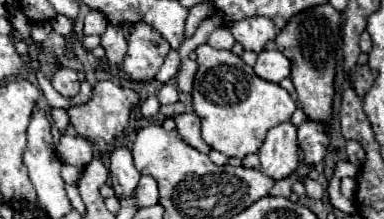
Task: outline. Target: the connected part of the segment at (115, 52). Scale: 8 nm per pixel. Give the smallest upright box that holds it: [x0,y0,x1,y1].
[101,24,127,64]

